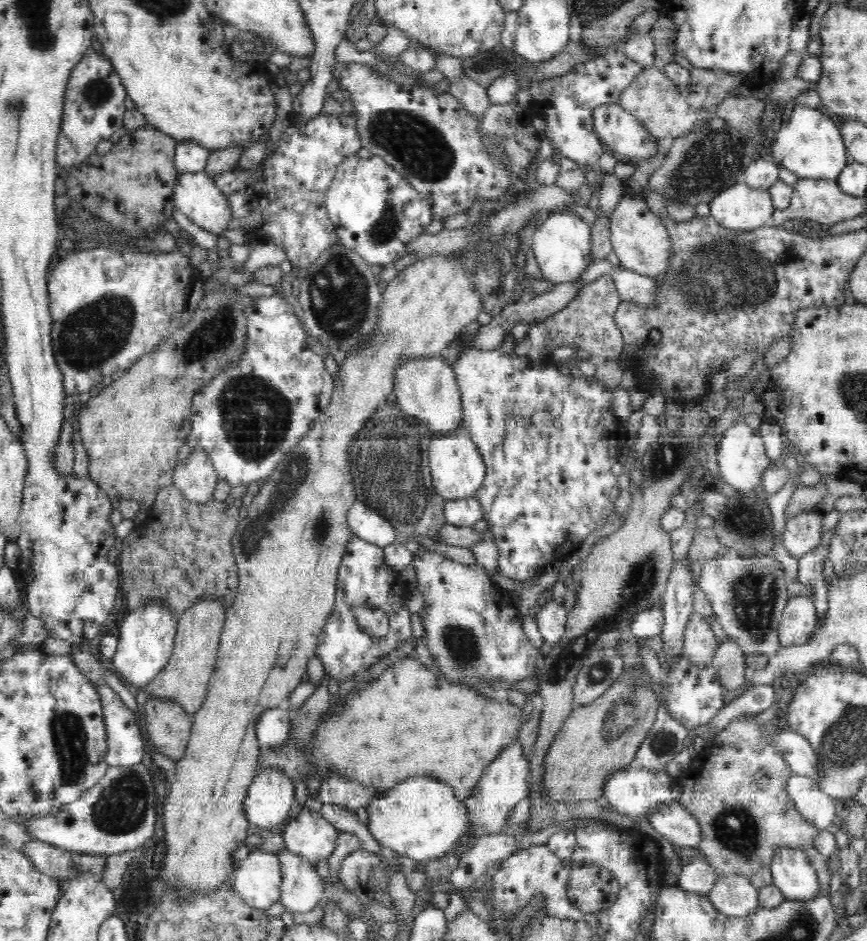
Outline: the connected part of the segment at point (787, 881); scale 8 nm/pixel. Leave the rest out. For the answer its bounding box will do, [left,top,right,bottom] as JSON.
[772,848,821,902]

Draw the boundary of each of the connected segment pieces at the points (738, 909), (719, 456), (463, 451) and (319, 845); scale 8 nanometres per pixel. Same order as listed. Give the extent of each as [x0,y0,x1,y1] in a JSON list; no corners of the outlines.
[[707,874,759,916],[716,419,771,497],[429,434,486,500],[282,808,338,865]]

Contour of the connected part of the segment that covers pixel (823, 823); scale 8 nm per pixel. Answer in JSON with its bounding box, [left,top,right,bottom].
[787,775,837,831]

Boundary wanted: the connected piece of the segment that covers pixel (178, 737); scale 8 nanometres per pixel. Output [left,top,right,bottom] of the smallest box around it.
[145,696,194,762]

